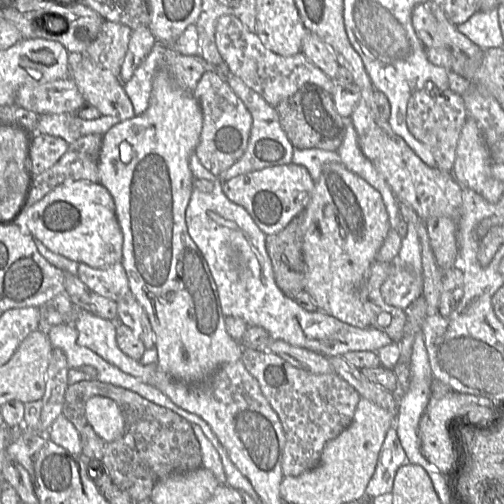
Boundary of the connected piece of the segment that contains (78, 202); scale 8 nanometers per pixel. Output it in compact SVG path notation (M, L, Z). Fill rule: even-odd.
M65 181L32 204L20 228L50 251L94 268L109 267L122 259L123 234L110 192L99 182Z

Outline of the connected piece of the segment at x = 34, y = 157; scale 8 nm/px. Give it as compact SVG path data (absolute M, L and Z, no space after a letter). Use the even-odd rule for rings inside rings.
M36 134L31 142L31 165L36 175L51 168L67 151L68 143L62 138Z

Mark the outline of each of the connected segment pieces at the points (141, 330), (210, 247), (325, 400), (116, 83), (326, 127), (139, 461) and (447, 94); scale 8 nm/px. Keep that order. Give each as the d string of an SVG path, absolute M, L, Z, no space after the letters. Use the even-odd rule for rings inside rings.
M128 291L116 302L116 306L118 312L117 322L129 327L142 341L146 349L154 347L150 322L133 294Z
M195 153L191 154L189 165L195 179L203 178L213 183L213 190L209 193L203 193L199 189L193 188L185 213L185 221L190 237L207 261L217 287L221 310L225 317L241 318L248 327L258 326L265 329L273 340L283 340L290 345L305 348L327 358L342 356L350 351L376 352L381 347L393 342L386 333L374 327L357 328L322 311L305 311L293 299L285 296L275 283L271 261L265 245L267 235L259 229L242 206L233 203L226 197L222 191L222 182L218 177L212 177L206 173L207 169Z
M244 349L241 362L257 380L260 390L277 413L285 433L282 474L299 476L320 461L325 444L351 423L360 395L335 372L312 374L292 366L267 350Z
M87 54L69 76L76 84L85 102L96 107L102 115L117 117L120 121L135 116L131 100L119 77L98 66Z
M307 83L275 107L280 124L294 149L337 151L345 134L345 119L335 109L331 92Z
M97 379L68 385L62 415L78 432L81 456L86 460L100 461L113 484L137 502L150 501L152 490L158 481L202 467L201 448L192 425L168 408L154 404L131 390ZM95 396L113 400L120 410L123 431L114 441L108 442L100 438L86 419L85 404Z
M436 81L426 84L426 89L415 91L408 100L406 123L411 134L432 152L436 165L451 172L456 158L456 149L467 112L461 95L450 88L441 88Z

